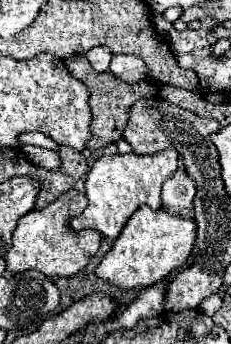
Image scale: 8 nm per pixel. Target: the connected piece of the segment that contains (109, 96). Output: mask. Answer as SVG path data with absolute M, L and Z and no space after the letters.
M76 56L76 58L70 58L66 62L68 66L68 72L78 78L80 82L84 82L88 86L88 90L92 92L90 96L90 108L92 108L92 136L88 140L88 148L90 150L98 150L98 148L104 148L108 144L114 144L122 138L122 132L124 132L124 126L128 122L128 110L130 106L140 100L140 98L150 98L154 92L156 92L156 86L150 84L150 82L136 82L136 84L126 84L124 80L120 80L118 76L114 76L110 70L98 74L86 56Z

